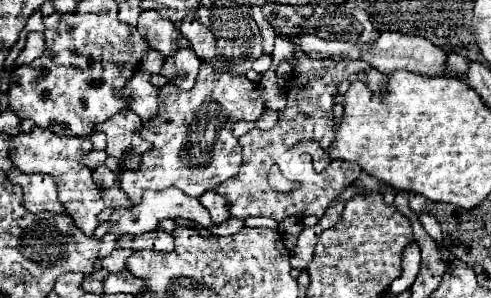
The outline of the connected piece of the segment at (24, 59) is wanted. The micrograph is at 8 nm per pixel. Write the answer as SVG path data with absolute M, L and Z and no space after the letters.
M31 31L27 36L24 49L16 59L17 64L23 65L40 57L45 49L45 37L43 32Z

